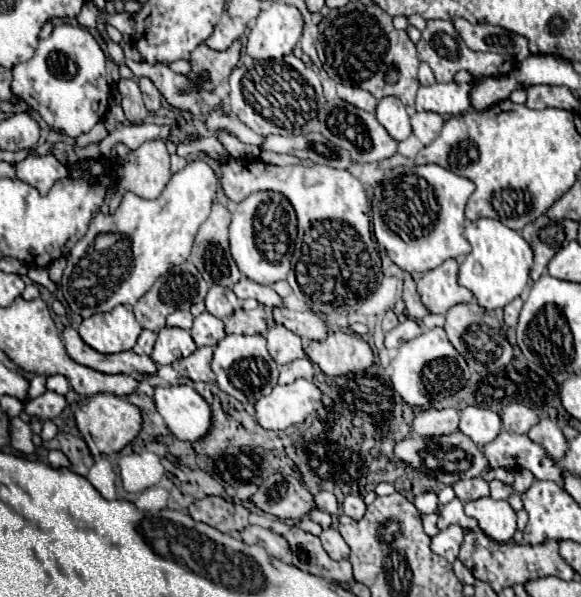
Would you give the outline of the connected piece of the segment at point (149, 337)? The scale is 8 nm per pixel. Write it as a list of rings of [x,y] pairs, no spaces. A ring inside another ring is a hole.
[[[142,330],[136,346],[132,348],[136,354],[152,354],[152,348],[154,348],[154,342],[156,342],[156,332],[152,330]]]

